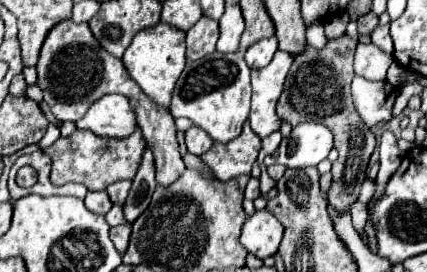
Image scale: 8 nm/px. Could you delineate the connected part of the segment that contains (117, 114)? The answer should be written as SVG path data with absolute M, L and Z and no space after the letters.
M105 95L77 121L77 129L91 131L99 137L127 139L137 129L137 117L125 95Z

